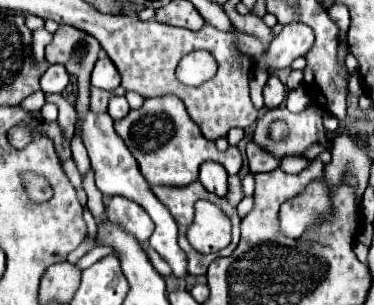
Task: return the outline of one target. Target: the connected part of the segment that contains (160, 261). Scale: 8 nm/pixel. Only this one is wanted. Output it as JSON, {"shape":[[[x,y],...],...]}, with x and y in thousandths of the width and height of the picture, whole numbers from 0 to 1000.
{"shape":[[[382,797],[377,810],[382,810],[382,823],[393,830],[393,843],[398,843],[404,869],[414,875],[414,889],[430,895],[436,908],[452,908],[452,902],[457,902],[457,875],[452,875],[452,862],[447,862],[436,843],[425,843],[414,823],[404,823],[404,810],[393,810],[393,797]]]}

